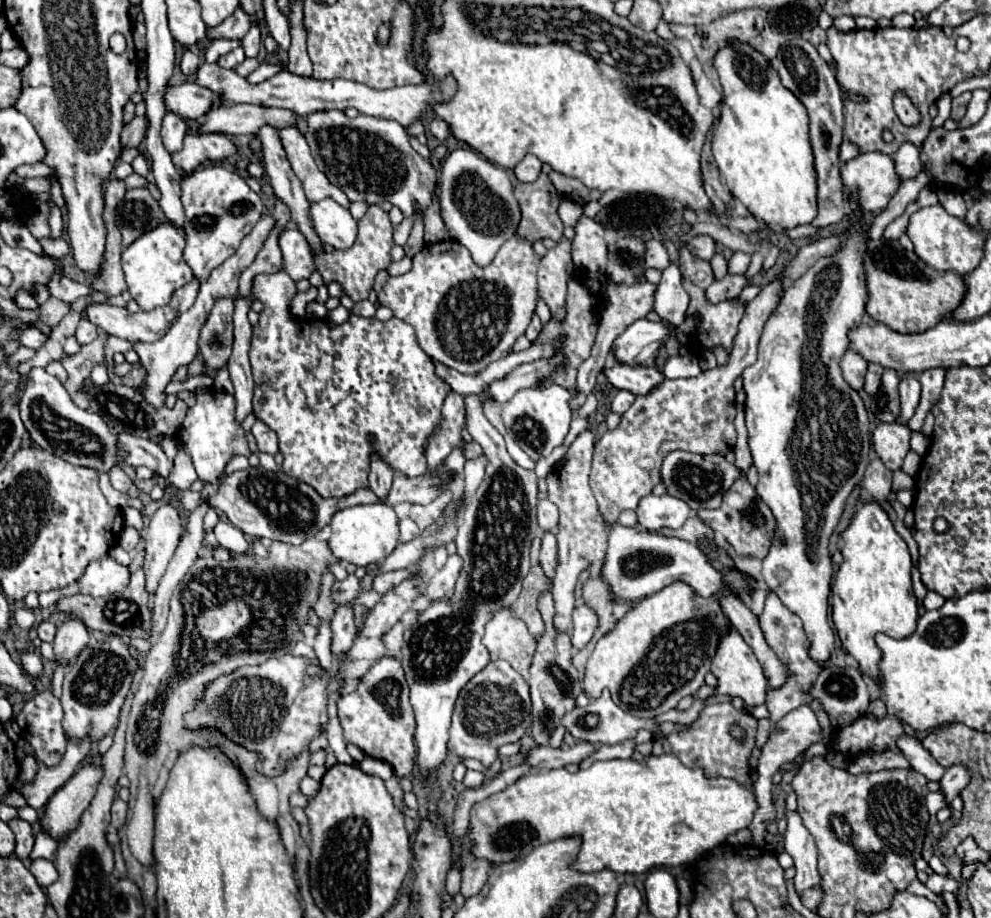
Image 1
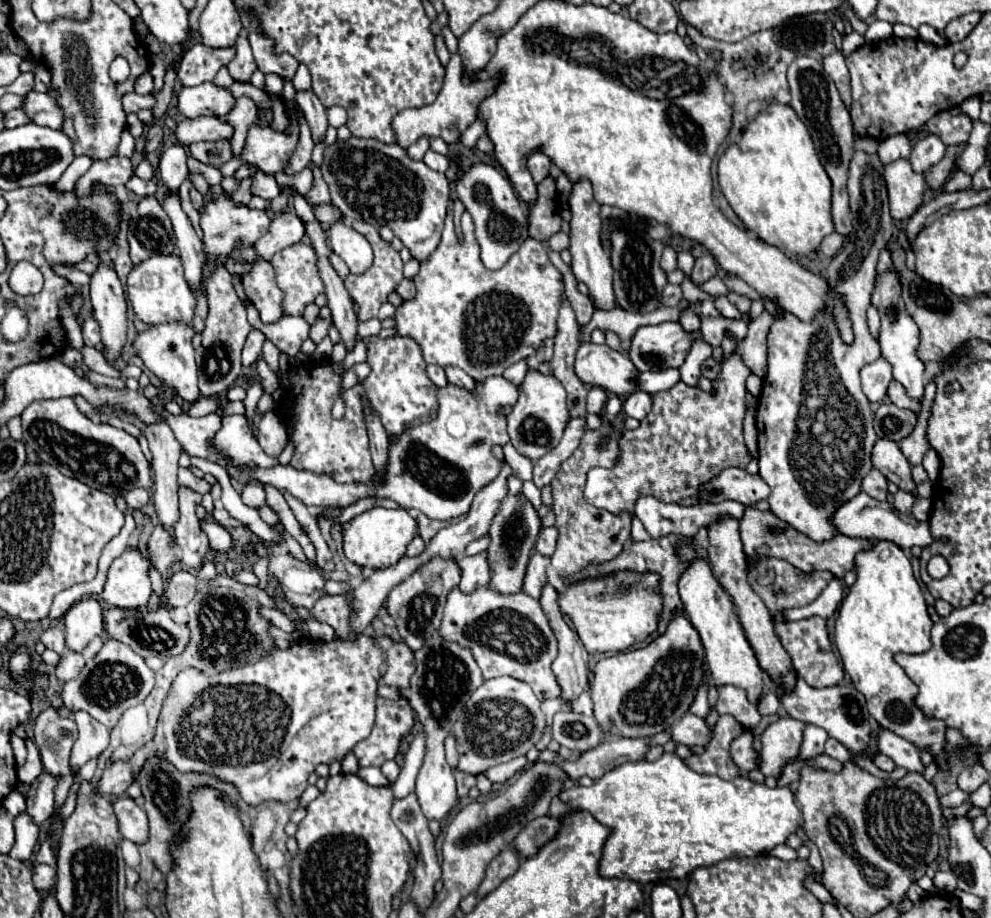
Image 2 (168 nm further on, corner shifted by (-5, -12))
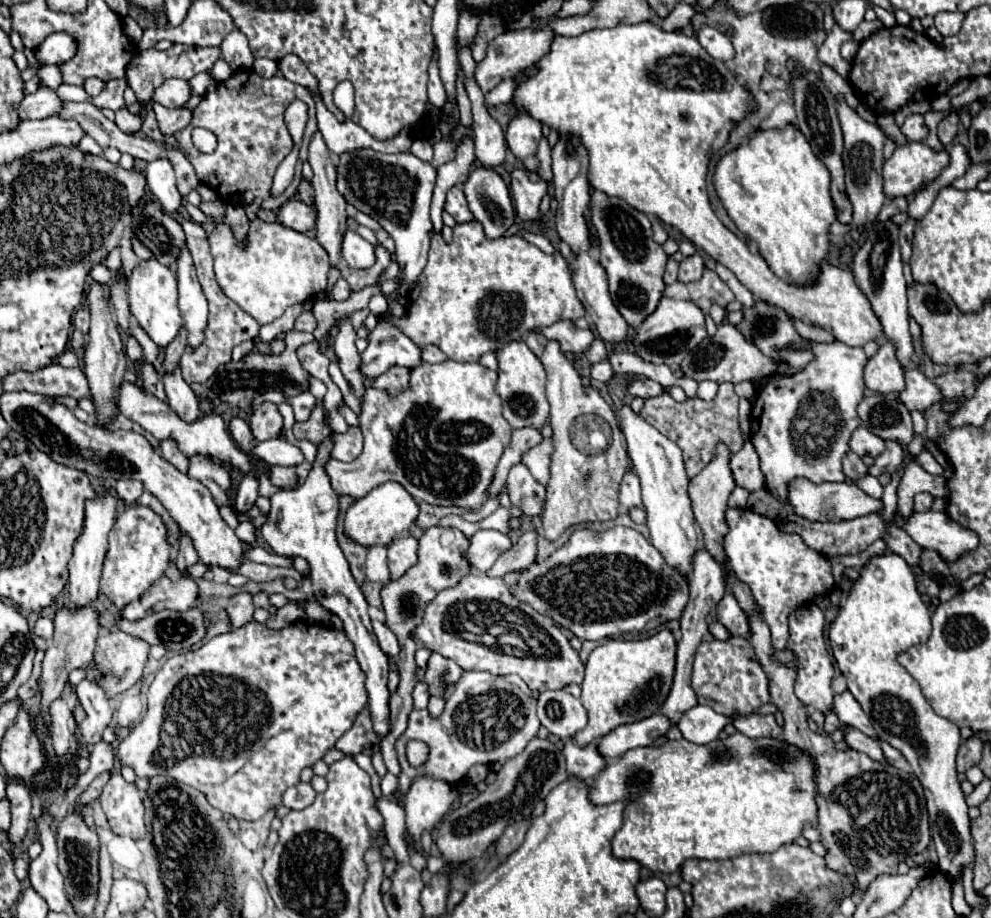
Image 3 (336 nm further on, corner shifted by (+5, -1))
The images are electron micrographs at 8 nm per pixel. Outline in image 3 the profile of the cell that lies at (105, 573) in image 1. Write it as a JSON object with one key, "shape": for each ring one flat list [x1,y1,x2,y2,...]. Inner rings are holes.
{"shape":[[131,504,117,518,109,532,109,550,103,564,101,592,117,606,125,608,129,602,139,600,149,586,153,586,169,568,171,544,167,542,167,528,159,514,147,506]]}

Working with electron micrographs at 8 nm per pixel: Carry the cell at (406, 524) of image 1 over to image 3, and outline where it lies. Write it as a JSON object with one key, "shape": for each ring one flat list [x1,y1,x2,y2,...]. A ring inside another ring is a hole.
{"shape":[[413,536,397,538,389,544,389,580,399,580,411,566,417,564,417,540]]}

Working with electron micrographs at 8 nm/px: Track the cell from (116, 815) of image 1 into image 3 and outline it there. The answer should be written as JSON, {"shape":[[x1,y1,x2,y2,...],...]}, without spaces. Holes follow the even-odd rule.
{"shape":[[115,772,105,784,99,800,113,834,135,840,145,836,145,806,139,788,133,782,127,782,119,772]]}

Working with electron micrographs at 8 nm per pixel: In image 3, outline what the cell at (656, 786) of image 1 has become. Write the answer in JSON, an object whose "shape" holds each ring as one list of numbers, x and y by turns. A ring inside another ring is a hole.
{"shape":[[737,732,725,740,713,740,707,746,697,746,683,738,657,748,629,750,617,764,609,764,595,778,591,784,591,800,593,804,611,804,631,798,631,804,625,808,623,828,613,838,613,854,617,858,637,860,653,872,675,872,689,858,723,860,747,852,769,854,783,844,795,842,803,828,817,826,815,774,813,758,783,738,747,738],[639,770,649,772,651,780,635,786,629,778]]}

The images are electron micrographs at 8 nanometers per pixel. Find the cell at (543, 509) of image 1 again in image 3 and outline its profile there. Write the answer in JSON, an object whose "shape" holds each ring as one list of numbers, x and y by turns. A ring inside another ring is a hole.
{"shape":[[529,530,525,532,509,552,503,552,497,562,485,572,487,576,493,576,493,578,501,578,505,576,507,572,517,572,517,570,523,570,527,568,529,564,533,564,535,560,535,554,537,554,537,532,535,530]]}

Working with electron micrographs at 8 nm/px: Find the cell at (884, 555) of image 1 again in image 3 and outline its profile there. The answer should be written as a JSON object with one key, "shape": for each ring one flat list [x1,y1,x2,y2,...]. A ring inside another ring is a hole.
{"shape":[[897,554,871,558,871,562,867,566,863,566,861,578,855,582,853,590,847,594,847,600,841,604,839,614,829,630,831,650,833,650,833,656,837,660,841,674,847,678,847,688,851,690,855,700,861,704,861,708,869,716,879,740,897,748,905,756,905,760,911,764,913,774,919,778,925,798,927,798,931,838,933,838,937,854,939,854,939,868,949,878,957,878,957,876,961,876,961,866,963,864,973,866,973,858,975,858,973,840,969,834,967,804,965,804,965,796,959,788,957,770,955,770,955,756,957,756,957,750,961,744,959,726,933,712,931,704,923,698,921,688,915,682,915,678,897,662,899,654,907,652,915,644,929,640,929,636,931,636,931,612,923,604,923,600,917,592,917,584,915,584,915,576,913,576,911,568]]}

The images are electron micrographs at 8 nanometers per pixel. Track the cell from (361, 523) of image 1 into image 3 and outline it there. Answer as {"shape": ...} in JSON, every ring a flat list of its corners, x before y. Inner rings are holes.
{"shape":[[385,482,371,490,367,496,355,500,355,504,347,510,345,534,363,546,387,546,391,540,407,532,415,524,417,516,419,504,413,500,413,496,399,482]]}

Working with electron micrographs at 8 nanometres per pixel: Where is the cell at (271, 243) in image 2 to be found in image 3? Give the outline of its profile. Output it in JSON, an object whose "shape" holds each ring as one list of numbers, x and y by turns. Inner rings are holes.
{"shape":[[289,200,279,212,277,212,277,222,283,226,289,226,297,232,309,232,315,228,317,222,317,210,311,204,299,202,299,200]]}

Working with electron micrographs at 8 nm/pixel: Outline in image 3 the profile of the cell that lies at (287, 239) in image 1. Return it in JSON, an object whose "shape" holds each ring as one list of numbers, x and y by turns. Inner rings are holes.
{"shape":[[259,218,253,220,243,248,237,244,233,228,219,222,209,236,209,244,215,260,215,276,223,294,251,314,259,324,273,322,289,306,311,300,327,286,331,264,325,248,315,238,279,222,267,224]]}

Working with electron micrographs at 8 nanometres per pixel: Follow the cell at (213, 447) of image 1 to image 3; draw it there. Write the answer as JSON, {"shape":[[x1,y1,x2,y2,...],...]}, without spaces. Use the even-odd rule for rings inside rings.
{"shape":[[283,438,257,442,255,454,259,458,263,458,265,462,275,464,275,466,297,466,297,464,301,464,305,460,303,452,297,446,285,442]]}

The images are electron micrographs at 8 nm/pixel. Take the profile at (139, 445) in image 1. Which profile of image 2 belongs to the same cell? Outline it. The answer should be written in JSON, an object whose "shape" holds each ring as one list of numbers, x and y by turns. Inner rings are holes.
{"shape":[[179,467,179,471,177,471,177,483,179,483,179,487,187,487,187,489,191,489,191,491,197,491,197,493,207,493,207,491,211,491,211,485,209,483,205,483,203,479,199,479,199,477,195,477,189,469,185,469,185,467]]}

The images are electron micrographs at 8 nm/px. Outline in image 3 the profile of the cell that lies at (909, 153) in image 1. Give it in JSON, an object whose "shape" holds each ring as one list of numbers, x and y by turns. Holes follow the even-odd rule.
{"shape":[[911,114,905,118,903,126,901,126,901,132,907,136,907,140,911,142,921,142,925,140,927,136,927,126,923,122,923,116,921,114]]}

